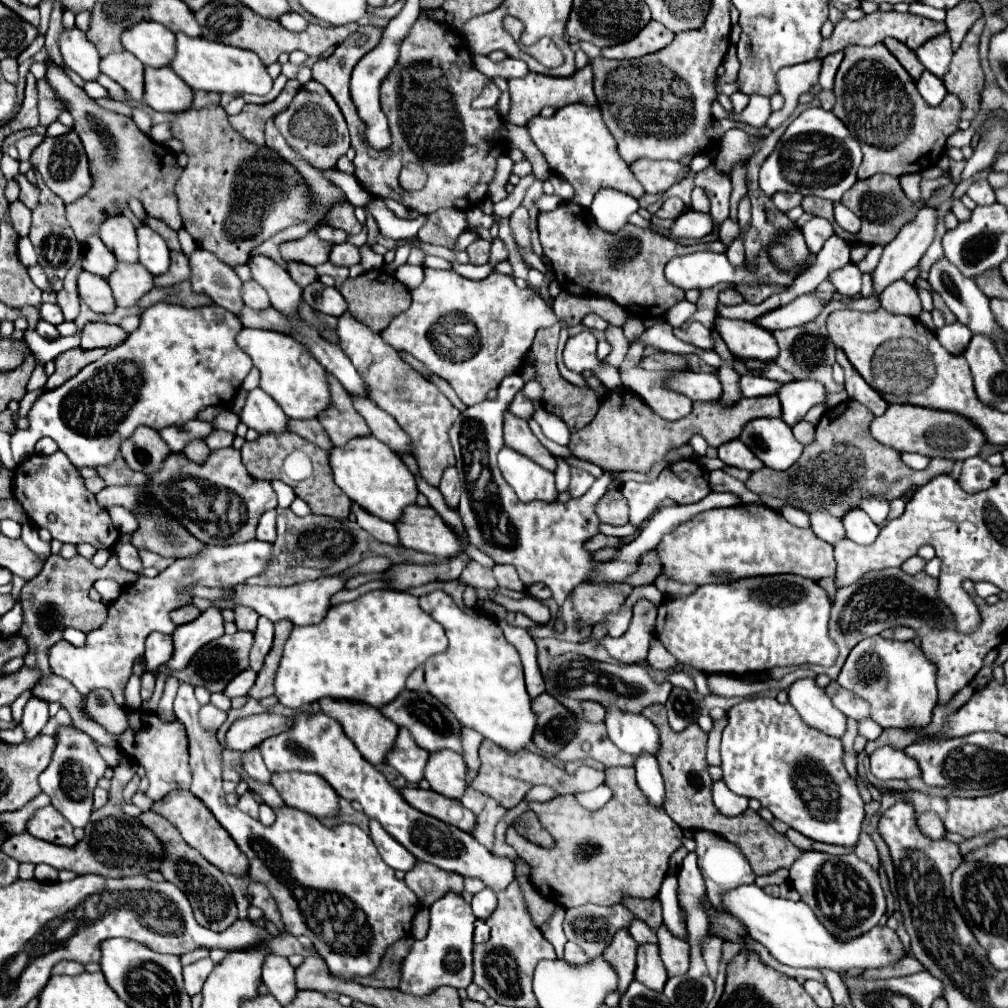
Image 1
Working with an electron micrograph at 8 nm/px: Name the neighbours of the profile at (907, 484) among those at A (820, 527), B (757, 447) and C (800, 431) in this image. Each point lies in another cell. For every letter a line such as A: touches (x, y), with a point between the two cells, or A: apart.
A: touches (826, 510)
B: touches (790, 467)
C: touches (813, 438)

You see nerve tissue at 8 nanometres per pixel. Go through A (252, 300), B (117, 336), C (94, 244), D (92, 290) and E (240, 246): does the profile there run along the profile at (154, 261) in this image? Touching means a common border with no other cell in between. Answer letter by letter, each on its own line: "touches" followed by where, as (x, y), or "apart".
A: apart
B: apart
C: apart
D: apart
E: apart

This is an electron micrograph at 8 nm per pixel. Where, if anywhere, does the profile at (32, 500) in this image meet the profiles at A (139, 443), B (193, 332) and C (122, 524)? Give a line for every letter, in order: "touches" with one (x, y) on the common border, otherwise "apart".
A: apart
B: touches (68, 458)
C: touches (112, 522)

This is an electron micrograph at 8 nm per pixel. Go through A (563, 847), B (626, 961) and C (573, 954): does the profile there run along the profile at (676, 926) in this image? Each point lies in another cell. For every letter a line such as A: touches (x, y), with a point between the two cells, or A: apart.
A: touches (661, 885)
B: apart
C: apart

